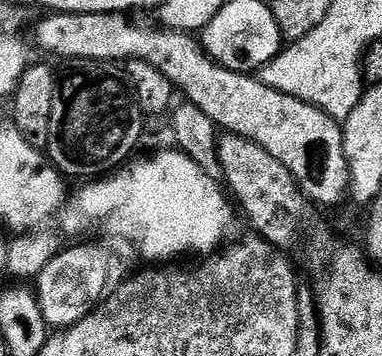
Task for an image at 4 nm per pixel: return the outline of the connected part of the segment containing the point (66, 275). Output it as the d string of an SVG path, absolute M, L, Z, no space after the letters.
M71 246L68 250L67 247L60 249L58 256L45 264L37 279L41 316L51 328L75 326L102 304L120 278L118 260L103 246Z

